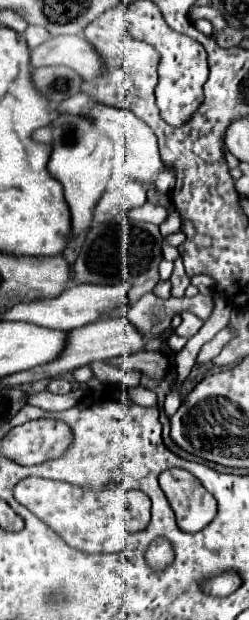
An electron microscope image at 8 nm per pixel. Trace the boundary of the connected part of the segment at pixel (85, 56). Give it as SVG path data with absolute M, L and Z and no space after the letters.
M56 36L42 42L30 54L30 64L38 66L68 66L84 80L96 78L102 70L98 52L82 36Z

